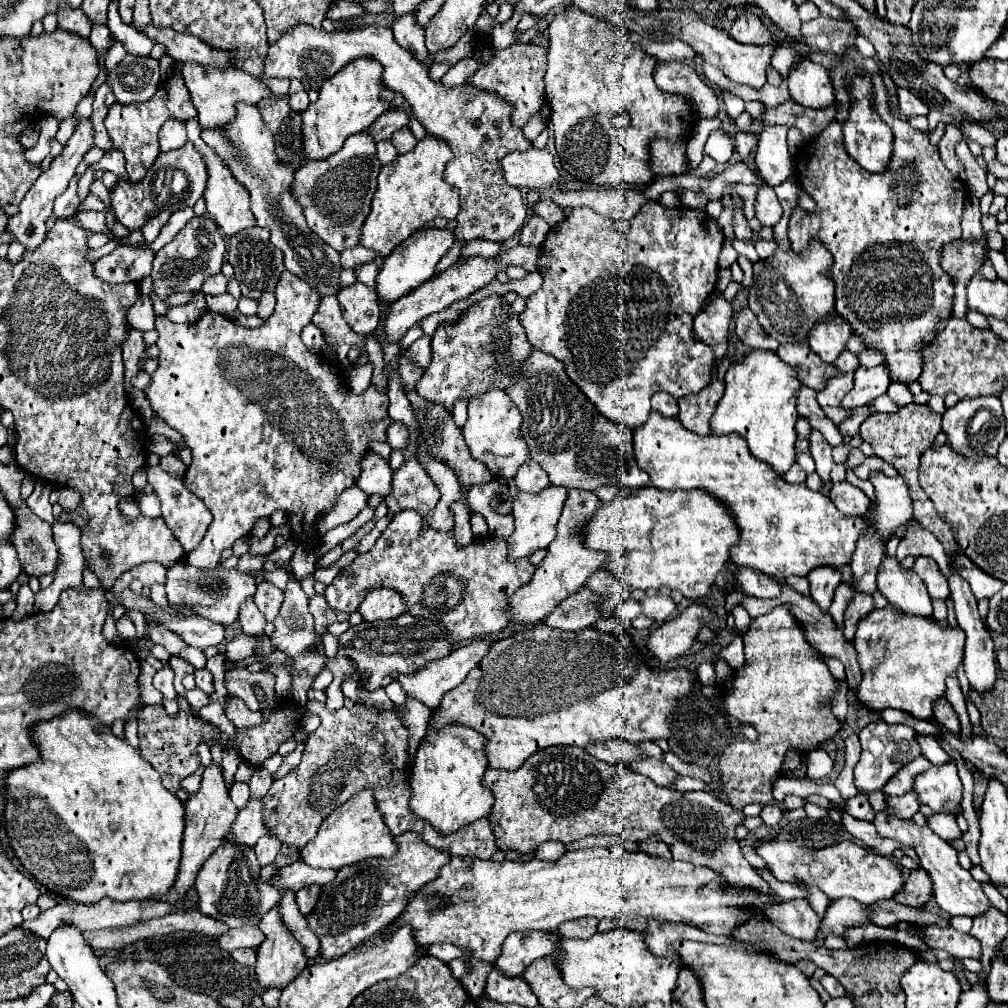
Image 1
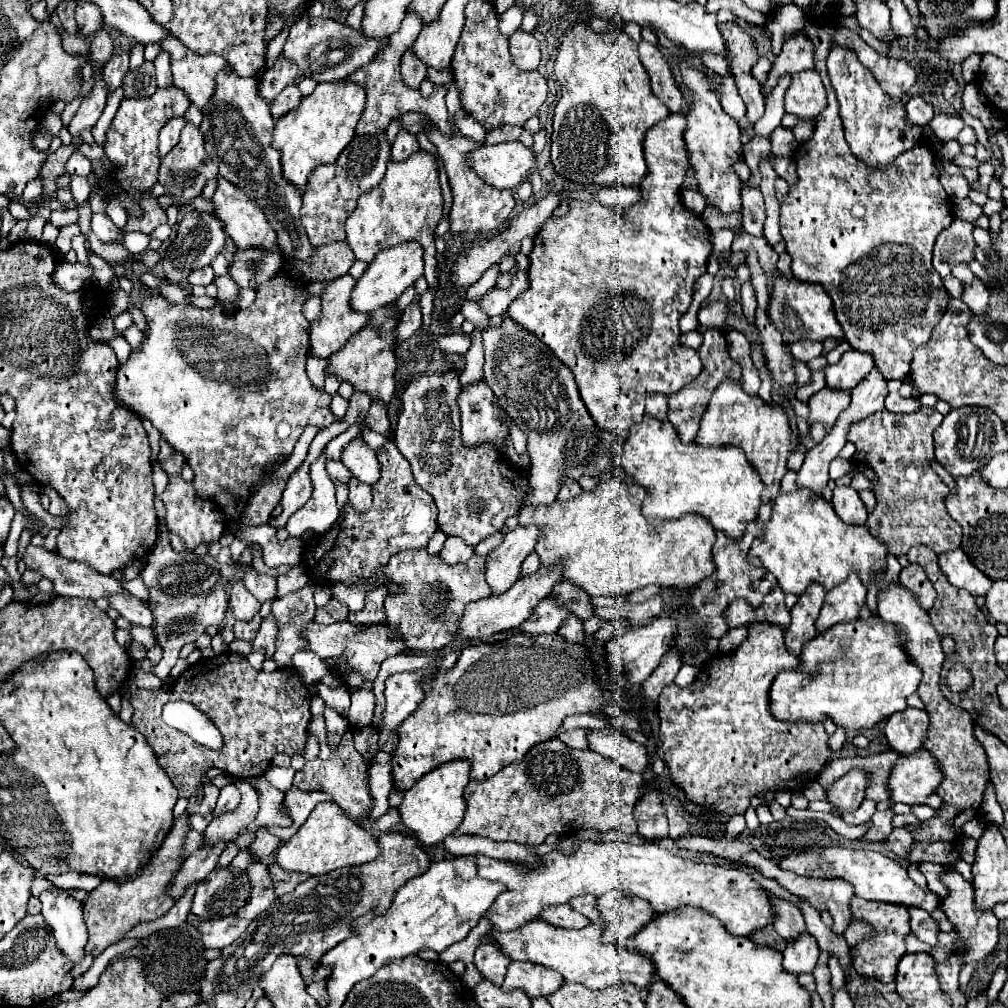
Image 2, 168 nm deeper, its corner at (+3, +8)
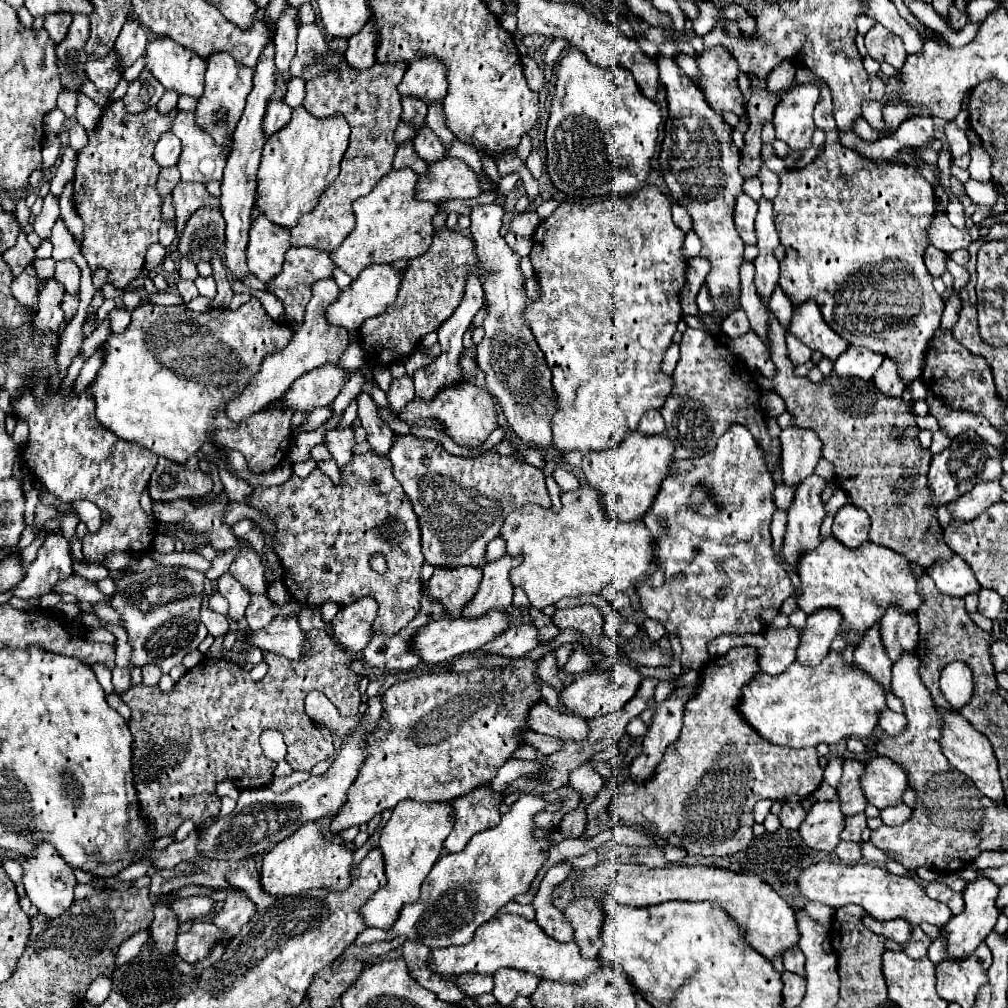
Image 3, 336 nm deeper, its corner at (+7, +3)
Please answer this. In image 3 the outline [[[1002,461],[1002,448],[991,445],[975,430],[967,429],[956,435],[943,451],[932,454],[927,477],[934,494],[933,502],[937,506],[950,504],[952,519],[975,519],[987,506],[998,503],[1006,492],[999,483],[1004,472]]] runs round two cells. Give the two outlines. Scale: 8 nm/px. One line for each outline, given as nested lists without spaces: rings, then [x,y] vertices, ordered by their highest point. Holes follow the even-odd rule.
[[[967,429],[956,435],[943,451],[932,454],[927,477],[928,486],[934,494],[933,502],[937,503],[937,506],[950,504],[967,491],[971,492],[981,481],[1000,480],[1004,472],[1002,461],[1002,448],[991,445],[975,430]]]
[[[999,480],[981,481],[981,484],[975,485],[971,492],[967,491],[950,502],[952,519],[960,521],[975,519],[975,516],[980,515],[987,506],[998,503],[1006,492],[999,482]]]

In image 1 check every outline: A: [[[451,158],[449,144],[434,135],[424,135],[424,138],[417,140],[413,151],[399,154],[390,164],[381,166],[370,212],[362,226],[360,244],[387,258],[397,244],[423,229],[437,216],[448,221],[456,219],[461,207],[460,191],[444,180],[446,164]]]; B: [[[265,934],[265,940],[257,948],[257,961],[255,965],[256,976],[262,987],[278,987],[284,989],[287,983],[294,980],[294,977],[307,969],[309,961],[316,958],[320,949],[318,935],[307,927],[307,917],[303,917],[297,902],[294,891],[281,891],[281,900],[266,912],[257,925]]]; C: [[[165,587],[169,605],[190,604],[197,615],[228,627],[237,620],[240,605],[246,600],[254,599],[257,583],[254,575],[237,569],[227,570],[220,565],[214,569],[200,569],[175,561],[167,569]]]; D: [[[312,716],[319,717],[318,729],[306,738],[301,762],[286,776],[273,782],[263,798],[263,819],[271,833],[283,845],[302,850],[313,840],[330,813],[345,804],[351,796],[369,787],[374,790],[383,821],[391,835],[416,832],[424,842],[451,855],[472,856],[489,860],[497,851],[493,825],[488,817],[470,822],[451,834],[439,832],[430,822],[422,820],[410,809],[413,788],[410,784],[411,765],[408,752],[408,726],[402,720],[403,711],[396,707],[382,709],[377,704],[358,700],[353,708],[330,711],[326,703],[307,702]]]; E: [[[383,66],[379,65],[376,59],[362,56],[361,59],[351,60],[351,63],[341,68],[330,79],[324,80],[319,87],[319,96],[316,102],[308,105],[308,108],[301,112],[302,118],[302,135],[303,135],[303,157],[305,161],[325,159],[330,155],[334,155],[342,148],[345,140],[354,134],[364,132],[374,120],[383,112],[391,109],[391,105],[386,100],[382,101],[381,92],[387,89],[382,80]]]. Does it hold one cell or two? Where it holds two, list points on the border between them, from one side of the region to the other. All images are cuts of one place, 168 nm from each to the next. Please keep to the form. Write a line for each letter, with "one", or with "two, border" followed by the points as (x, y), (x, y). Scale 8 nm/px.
A: one
B: two, border (279, 904), (282, 920), (301, 943), (308, 961)
C: one
D: one
E: one

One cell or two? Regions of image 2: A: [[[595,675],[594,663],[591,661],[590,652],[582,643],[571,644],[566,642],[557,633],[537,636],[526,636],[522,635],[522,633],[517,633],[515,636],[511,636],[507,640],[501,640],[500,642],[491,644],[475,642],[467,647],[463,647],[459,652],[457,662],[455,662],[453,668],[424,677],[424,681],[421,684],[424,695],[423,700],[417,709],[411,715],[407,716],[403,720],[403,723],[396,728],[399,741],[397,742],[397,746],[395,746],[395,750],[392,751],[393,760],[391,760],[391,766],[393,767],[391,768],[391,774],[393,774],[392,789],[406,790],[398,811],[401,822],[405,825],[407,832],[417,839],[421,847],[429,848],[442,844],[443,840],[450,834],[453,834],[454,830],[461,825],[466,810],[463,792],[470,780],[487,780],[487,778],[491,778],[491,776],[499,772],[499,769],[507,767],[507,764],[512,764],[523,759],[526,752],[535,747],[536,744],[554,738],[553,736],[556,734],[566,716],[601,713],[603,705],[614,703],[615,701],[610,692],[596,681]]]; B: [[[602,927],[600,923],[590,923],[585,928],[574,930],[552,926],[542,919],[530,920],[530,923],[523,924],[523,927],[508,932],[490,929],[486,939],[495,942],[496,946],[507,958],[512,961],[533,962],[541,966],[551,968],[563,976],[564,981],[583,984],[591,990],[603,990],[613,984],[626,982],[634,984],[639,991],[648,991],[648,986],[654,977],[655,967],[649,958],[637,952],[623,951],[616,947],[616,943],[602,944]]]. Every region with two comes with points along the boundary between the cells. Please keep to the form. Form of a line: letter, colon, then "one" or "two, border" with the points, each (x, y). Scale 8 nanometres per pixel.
A: two, border (470, 779), (468, 777), (469, 763), (465, 759), (452, 759), (425, 773), (406, 790)
B: one

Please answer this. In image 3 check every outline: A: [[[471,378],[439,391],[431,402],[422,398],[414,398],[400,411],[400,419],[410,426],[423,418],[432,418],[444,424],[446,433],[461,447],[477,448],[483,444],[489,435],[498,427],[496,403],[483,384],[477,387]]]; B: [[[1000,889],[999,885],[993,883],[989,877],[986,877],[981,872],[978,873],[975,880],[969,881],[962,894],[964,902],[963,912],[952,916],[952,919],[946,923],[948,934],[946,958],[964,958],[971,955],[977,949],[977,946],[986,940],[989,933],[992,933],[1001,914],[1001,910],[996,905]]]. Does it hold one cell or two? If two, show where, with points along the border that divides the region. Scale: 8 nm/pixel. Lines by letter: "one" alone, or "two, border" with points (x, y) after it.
A: one
B: one

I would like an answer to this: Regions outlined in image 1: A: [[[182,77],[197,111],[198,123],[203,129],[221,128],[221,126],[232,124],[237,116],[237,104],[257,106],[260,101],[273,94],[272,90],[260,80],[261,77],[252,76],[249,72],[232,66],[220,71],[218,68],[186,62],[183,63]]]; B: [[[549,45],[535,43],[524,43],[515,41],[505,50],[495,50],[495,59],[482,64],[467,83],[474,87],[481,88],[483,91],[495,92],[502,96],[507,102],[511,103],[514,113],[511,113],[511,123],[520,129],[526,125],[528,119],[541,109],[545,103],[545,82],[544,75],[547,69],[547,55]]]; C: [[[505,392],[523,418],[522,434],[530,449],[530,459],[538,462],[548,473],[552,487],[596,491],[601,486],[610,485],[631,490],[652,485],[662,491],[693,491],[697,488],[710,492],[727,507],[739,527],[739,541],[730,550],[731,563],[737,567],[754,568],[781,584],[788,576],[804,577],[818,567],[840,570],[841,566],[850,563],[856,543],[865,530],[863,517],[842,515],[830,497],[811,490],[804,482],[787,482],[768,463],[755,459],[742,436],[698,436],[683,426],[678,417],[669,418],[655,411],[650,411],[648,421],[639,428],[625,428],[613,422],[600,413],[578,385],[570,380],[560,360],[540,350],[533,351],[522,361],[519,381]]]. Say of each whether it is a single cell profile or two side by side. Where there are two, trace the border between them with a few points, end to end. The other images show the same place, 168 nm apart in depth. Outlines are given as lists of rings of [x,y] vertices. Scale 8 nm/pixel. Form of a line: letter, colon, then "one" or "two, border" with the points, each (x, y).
A: one
B: one
C: two, border (633, 429), (632, 449), (634, 458), (636, 463), (649, 477), (651, 484)

